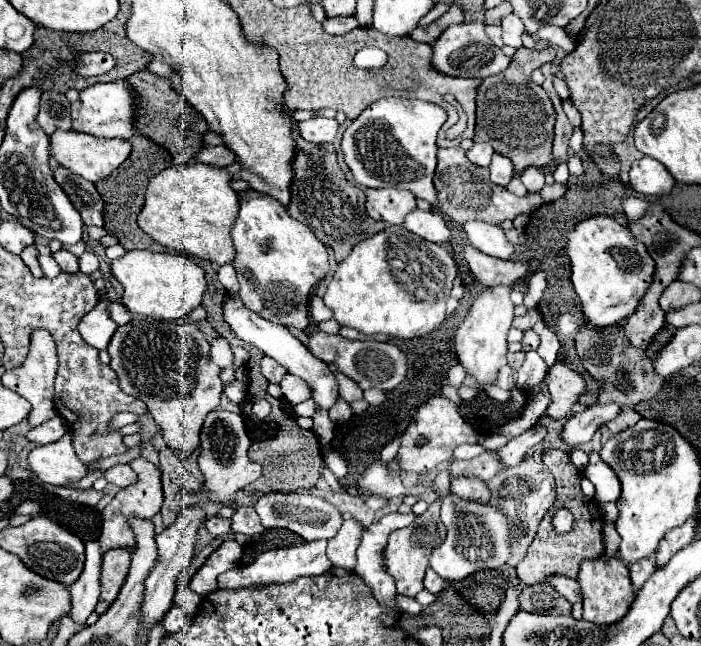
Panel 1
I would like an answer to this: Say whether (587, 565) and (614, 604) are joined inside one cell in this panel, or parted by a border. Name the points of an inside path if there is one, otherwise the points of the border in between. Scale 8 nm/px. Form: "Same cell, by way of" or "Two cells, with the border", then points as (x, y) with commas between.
Same cell, by way of (606, 606)

